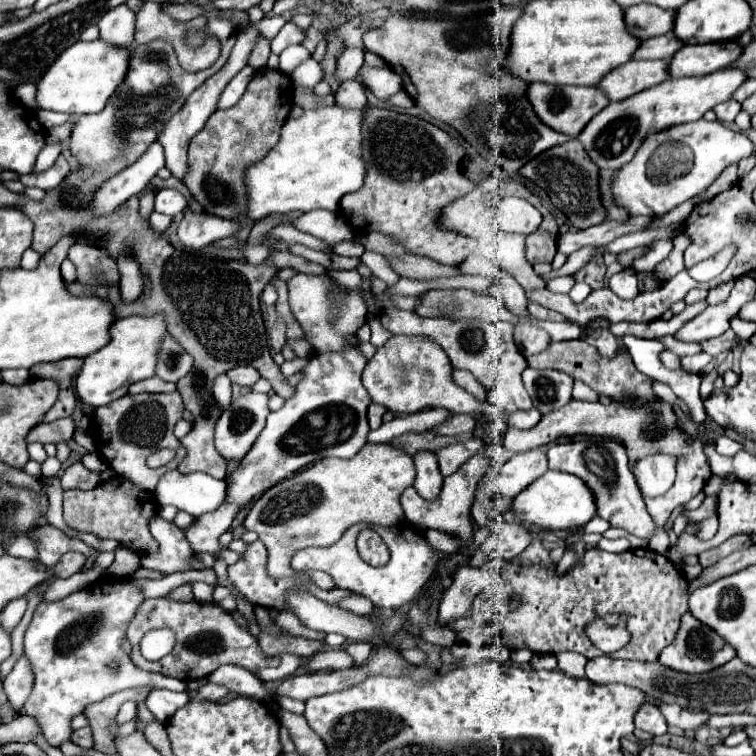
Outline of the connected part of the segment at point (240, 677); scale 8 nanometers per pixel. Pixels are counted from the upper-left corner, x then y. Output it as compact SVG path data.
M237 664L219 666L213 674L209 674L209 680L229 686L231 692L255 696L257 700L269 700L271 698L267 688L263 686L263 682L255 674L251 674L249 670L245 670L243 666L237 666Z

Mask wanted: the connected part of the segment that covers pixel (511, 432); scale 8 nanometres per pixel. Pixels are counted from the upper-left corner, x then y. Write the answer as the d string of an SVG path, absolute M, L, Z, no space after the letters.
M569 402L567 406L549 412L541 418L541 422L535 428L529 430L521 430L521 428L509 428L505 432L505 440L503 446L509 452L527 452L527 450L535 450L547 444L553 444L559 436L569 436L569 434L597 434L597 436L611 436L611 438L619 438L625 448L627 448L627 456L629 456L629 464L633 464L635 460L649 456L649 454L675 454L679 458L677 462L677 478L671 490L667 490L663 496L657 498L645 498L647 504L647 512L651 514L651 518L655 520L657 528L663 528L663 524L669 520L671 512L691 500L693 496L697 496L707 478L711 476L711 468L707 462L707 456L703 452L703 440L693 440L691 436L687 436L683 430L679 430L675 426L675 414L669 402L653 402L653 404L645 404L645 406L623 406L623 404L607 404L603 406L601 402L597 404L589 404L589 402Z

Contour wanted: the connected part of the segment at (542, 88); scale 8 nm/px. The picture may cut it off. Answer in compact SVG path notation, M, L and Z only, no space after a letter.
M541 82L527 86L527 98L531 100L535 114L539 116L539 120L543 120L543 124L567 136L577 136L583 130L583 126L609 102L601 90L587 86L563 86L563 102L561 102L561 86L541 84Z

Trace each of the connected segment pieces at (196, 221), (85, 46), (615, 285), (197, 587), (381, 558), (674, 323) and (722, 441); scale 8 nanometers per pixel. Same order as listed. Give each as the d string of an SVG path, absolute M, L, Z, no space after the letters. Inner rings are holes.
M187 208L185 218L179 224L179 240L187 250L201 250L203 246L209 246L221 238L227 238L235 234L239 226L225 218L215 218L211 214L193 214Z
M101 40L95 42L75 42L71 48L63 50L61 56L43 72L43 76L35 82L35 108L37 110L53 110L53 112L67 112L67 114L91 114L101 112L105 102L121 84L129 62L127 48L115 48Z
M625 269L615 274L615 276L611 276L609 288L613 292L617 292L621 298L631 299L639 293L637 281L636 273L631 269Z
M193 582L193 594L195 594L195 600L201 600L201 602L213 602L213 588L205 582Z
M363 530L359 534L357 548L359 548L361 558L371 566L381 566L381 564L387 564L387 560L389 560L387 546L373 530Z
M675 314L671 320L651 320L651 322L645 322L645 324L627 324L627 322L619 322L617 324L617 330L613 330L615 326L611 326L611 332L615 332L615 336L625 336L625 334L633 334L637 338L661 338L661 336L667 336L667 334L673 334L683 322L681 314Z
M721 436L717 440L717 454L721 454L721 456L735 456L741 450L743 450L743 444L737 440L731 440L727 436Z

